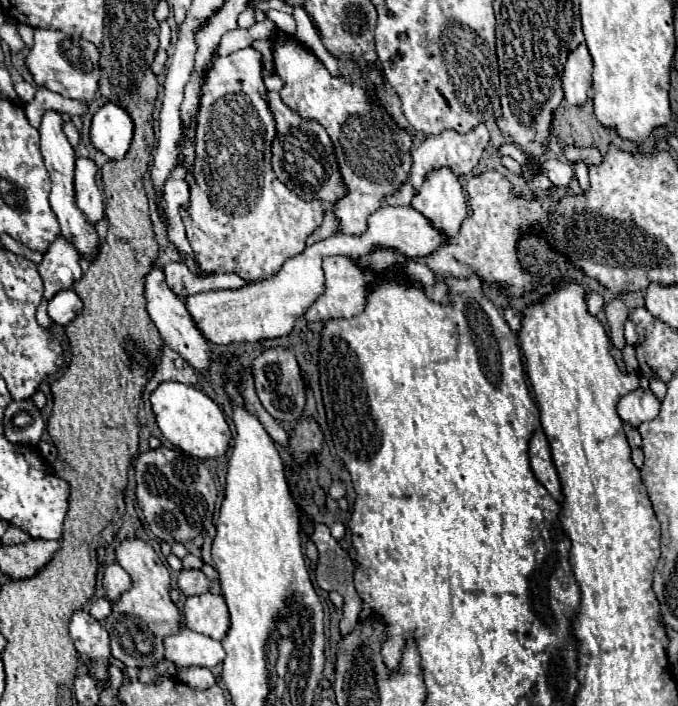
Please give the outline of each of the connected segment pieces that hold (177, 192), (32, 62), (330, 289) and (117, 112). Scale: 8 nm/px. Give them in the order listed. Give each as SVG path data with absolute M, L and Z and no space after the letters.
M178 173L178 177L170 177L170 181L166 181L166 189L158 207L164 211L162 217L166 217L168 239L174 243L182 257L194 259L182 221L182 211L186 211L184 205L188 205L188 185L186 181L182 181L182 173Z
M36 29L34 47L26 55L26 67L38 87L60 93L64 97L92 103L98 93L98 77L100 77L98 57L100 57L98 47L90 45L88 41L82 41L80 37L70 37L62 31Z
M324 257L322 261L322 269L324 269L324 279L326 279L326 289L324 293L308 307L308 311L304 313L304 319L308 323L314 321L328 321L328 319L340 319L340 317L354 317L358 313L362 313L364 303L366 303L366 293L368 293L368 285L372 281L372 275L366 271L360 271L356 267L356 263L348 257Z
M106 103L92 117L90 141L110 159L122 159L130 147L134 133L134 121L116 103Z

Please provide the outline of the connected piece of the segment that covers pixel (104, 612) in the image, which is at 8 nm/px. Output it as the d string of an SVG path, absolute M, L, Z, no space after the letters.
M100 597L100 599L94 599L90 603L90 615L98 621L104 621L108 615L110 615L110 601L106 597Z

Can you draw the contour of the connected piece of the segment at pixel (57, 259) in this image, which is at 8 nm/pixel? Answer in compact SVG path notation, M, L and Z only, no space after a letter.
M58 235L56 241L50 245L50 249L44 253L42 263L38 265L38 273L44 281L46 301L50 301L58 291L72 289L74 281L82 277L80 257L78 249L74 249L74 243Z

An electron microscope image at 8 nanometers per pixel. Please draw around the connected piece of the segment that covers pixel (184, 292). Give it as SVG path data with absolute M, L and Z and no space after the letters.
M168 263L164 267L166 283L178 297L190 297L196 293L216 291L216 289L238 289L246 285L234 273L214 273L214 275L198 275L192 273L184 263Z

